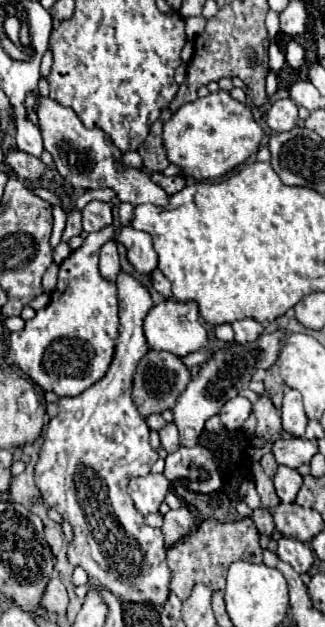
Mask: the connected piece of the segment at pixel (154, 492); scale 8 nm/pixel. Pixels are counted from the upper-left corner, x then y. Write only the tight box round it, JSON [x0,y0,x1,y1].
[127,473,170,516]

